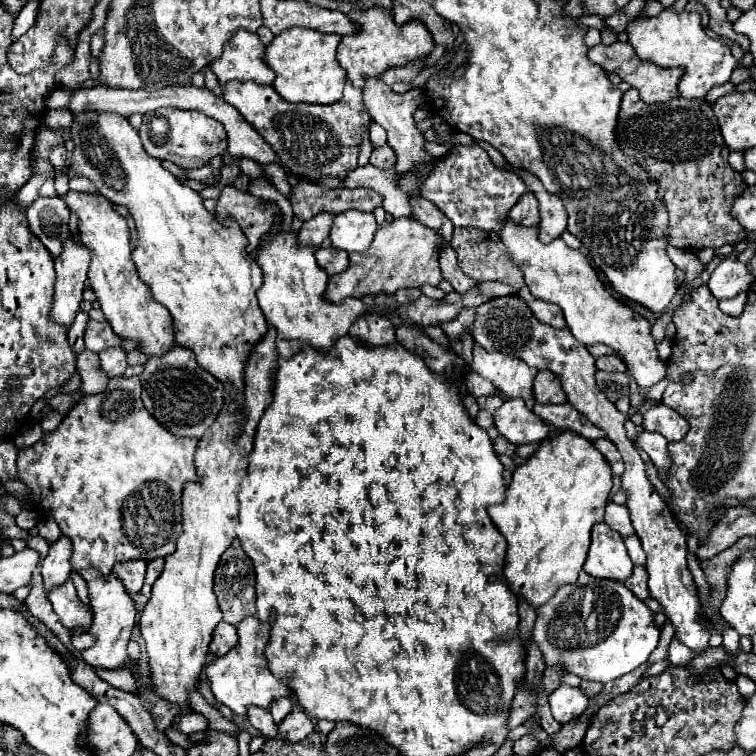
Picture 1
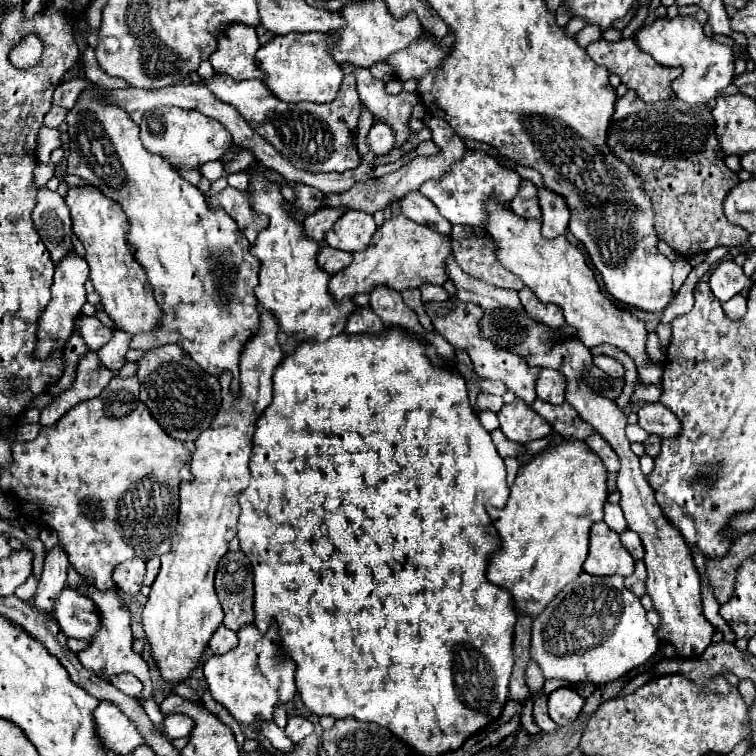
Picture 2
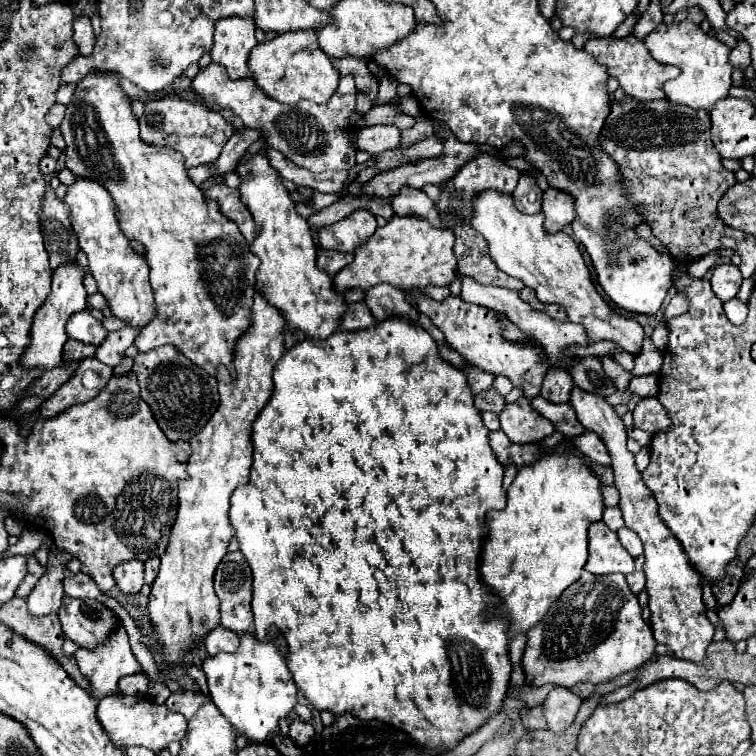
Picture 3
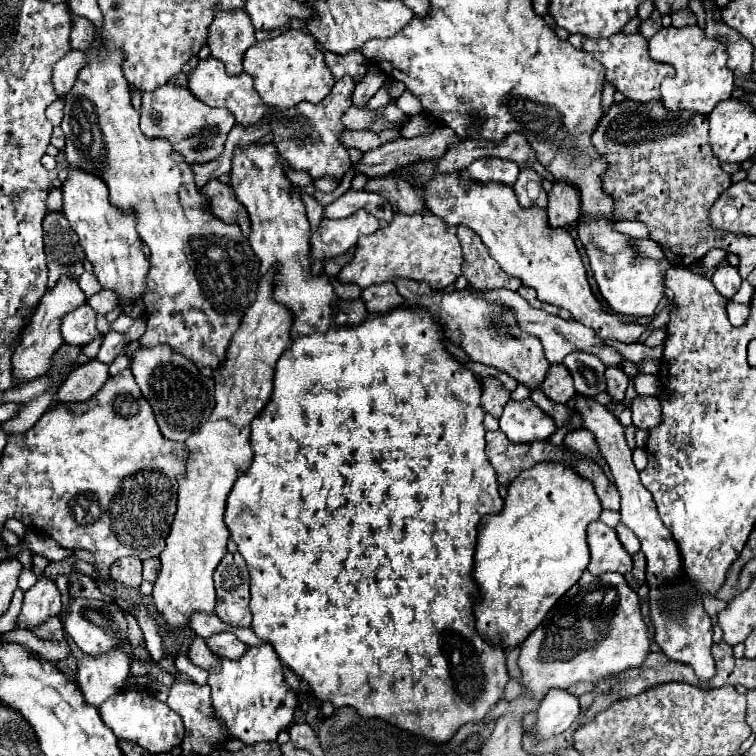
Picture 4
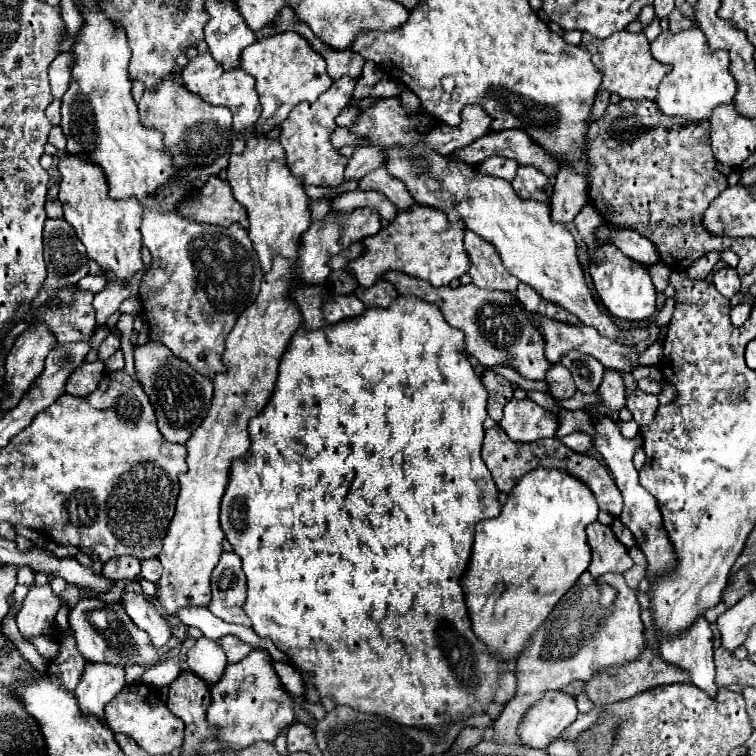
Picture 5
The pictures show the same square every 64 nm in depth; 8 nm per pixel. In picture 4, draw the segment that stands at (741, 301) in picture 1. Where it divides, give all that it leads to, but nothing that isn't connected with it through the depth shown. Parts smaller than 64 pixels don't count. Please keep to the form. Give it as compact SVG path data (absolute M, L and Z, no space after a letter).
M728 302L726 306L728 310L728 320L734 324L734 326L742 326L750 314L750 308L748 304L736 304L736 302Z

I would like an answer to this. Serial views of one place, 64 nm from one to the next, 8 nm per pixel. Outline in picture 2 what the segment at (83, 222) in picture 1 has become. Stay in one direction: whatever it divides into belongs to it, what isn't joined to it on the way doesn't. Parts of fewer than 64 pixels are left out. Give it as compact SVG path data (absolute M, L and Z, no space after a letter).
M92 186L70 188L64 200L72 214L72 228L86 248L86 260L90 266L90 280L94 284L94 290L100 294L100 304L112 318L116 330L128 334L152 332L162 320L162 308L156 304L152 286L148 284L148 276L144 276L142 268L136 264L126 242L130 226L124 210L120 208L120 204L108 200L100 190Z

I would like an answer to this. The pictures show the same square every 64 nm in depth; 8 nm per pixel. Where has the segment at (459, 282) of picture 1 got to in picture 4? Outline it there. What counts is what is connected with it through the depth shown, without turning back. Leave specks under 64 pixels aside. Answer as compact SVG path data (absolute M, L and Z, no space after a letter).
M468 284L466 288L468 288L470 292L482 296L486 302L494 302L494 304L512 308L512 310L514 310L514 316L516 316L516 322L520 324L522 332L526 332L526 334L530 334L530 336L536 336L536 338L542 342L544 354L546 354L546 358L548 358L550 364L562 364L564 356L570 354L570 352L588 352L588 354L596 354L606 366L608 366L608 364L622 366L622 356L620 356L612 346L604 346L602 340L600 340L588 326L578 324L578 322L574 322L574 320L570 320L570 322L568 322L568 320L562 320L562 318L552 316L552 314L548 314L548 312L544 312L544 310L536 310L536 308L532 308L522 296L518 296L518 292L512 292L512 290L506 290L506 288L502 288L502 290L476 290L476 288L472 288L470 284Z

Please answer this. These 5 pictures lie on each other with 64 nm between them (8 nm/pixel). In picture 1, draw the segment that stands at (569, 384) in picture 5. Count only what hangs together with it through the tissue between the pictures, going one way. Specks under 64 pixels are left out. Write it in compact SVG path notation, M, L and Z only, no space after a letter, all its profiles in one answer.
M538 372L534 378L534 400L538 404L564 404L566 392L564 392L561 382L552 376L552 372Z

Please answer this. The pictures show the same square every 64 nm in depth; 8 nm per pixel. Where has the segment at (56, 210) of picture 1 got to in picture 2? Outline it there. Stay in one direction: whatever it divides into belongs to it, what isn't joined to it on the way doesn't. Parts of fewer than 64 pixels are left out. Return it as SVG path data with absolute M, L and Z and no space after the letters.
M38 190L36 208L32 210L32 222L40 240L48 248L52 262L60 262L72 246L72 222L64 198L58 192Z

